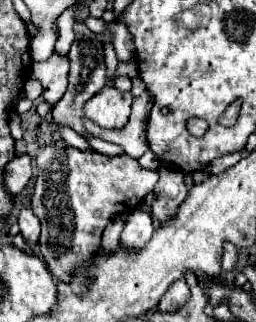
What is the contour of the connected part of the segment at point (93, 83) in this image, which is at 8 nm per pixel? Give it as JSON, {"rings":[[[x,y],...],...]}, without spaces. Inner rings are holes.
{"rings":[[[76,22],[74,24],[74,32],[76,32],[76,40],[70,48],[70,54],[68,54],[68,60],[70,60],[70,84],[68,84],[68,90],[64,94],[64,98],[54,106],[52,110],[52,118],[58,126],[68,126],[72,128],[74,132],[78,132],[80,136],[88,138],[88,136],[94,136],[94,138],[100,138],[100,140],[108,140],[108,142],[114,142],[114,144],[122,144],[124,142],[124,134],[122,130],[104,130],[96,124],[92,124],[88,118],[82,116],[82,106],[88,98],[92,98],[102,86],[106,86],[106,64],[104,64],[104,42],[102,42],[102,36],[94,34],[92,30],[88,30],[84,26],[84,22]]]}

